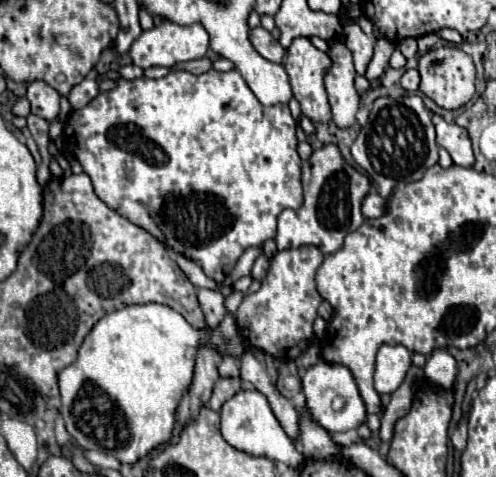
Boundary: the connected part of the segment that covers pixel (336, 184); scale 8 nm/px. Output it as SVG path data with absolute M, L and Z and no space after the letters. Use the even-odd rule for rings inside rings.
M325 145L315 149L307 161L303 161L303 191L305 201L299 209L285 209L279 215L277 229L277 249L297 249L303 245L315 245L325 255L335 253L343 247L347 233L359 229L365 221L361 213L363 197L371 191L371 179L349 165L337 145ZM325 167L325 169L323 169Z

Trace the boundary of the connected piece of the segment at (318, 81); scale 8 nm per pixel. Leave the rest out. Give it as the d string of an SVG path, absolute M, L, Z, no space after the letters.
M297 37L291 43L291 47L287 49L285 63L283 63L283 67L285 67L287 75L289 75L291 87L293 87L293 97L301 105L301 113L305 117L309 117L315 125L317 123L327 123L331 119L331 109L329 109L329 103L327 103L325 87L323 87L323 75L325 75L329 65L331 65L329 57L323 51L315 49L307 37Z

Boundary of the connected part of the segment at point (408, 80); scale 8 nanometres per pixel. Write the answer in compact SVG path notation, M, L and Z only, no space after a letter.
M407 69L401 77L401 85L409 91L409 93L415 93L419 89L419 73L417 69Z

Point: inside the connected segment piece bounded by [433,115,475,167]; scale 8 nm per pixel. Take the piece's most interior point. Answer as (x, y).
(450, 136)

